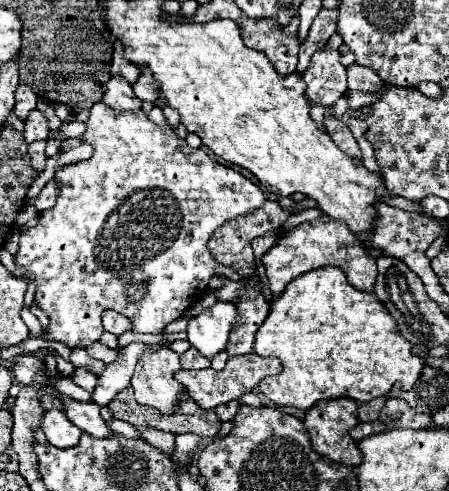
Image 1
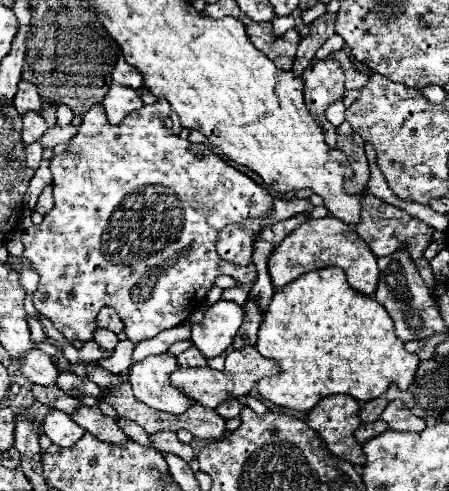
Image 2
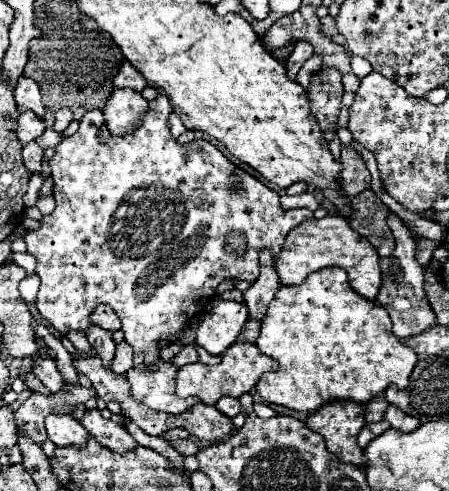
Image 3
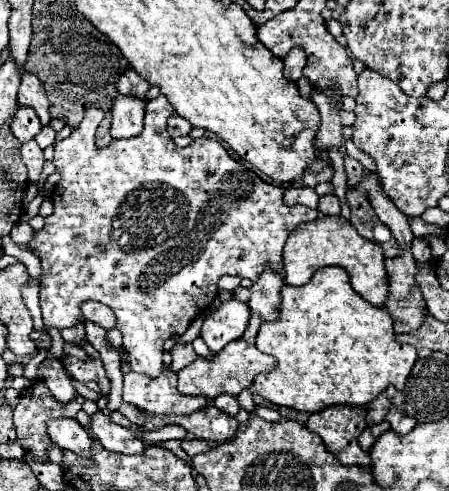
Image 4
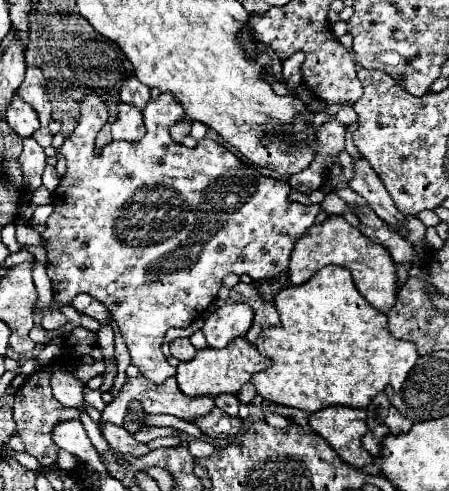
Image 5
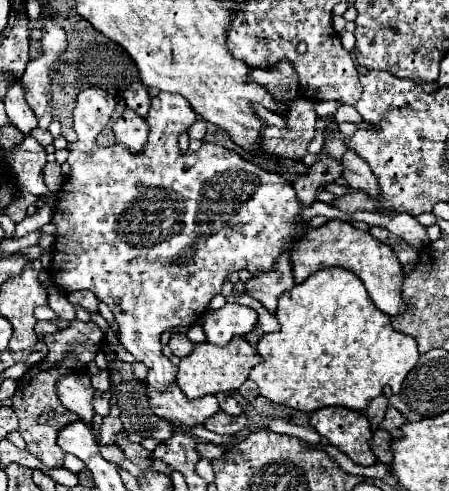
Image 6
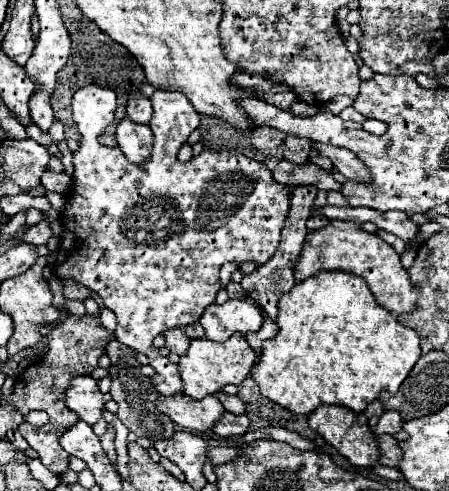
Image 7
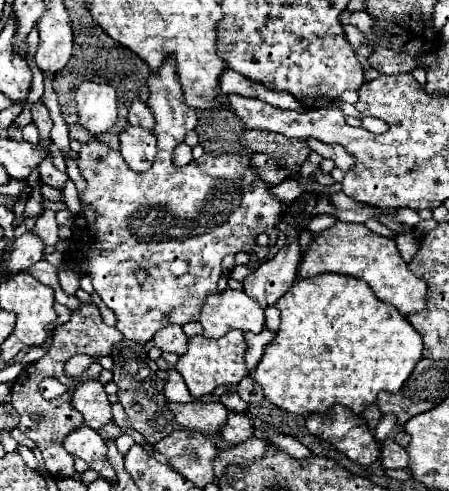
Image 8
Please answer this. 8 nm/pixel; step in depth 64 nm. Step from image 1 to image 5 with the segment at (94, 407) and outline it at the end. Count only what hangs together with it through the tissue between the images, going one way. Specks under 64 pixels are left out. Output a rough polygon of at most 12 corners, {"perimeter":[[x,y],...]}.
{"perimeter":[[106,424],[106,442],[122,454],[144,456],[146,444],[136,442],[124,428]]}

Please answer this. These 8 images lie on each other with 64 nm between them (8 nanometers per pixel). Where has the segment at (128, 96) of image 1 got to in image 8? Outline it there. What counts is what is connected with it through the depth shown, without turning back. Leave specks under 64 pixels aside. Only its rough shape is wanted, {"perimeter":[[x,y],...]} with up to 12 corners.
{"perimeter":[[128,126],[120,132],[120,154],[132,170],[152,168],[156,136]]}

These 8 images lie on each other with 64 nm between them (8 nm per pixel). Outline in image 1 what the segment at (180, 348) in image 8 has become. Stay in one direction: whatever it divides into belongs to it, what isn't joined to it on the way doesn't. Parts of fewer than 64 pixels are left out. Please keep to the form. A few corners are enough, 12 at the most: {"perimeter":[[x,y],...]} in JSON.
{"perimeter":[[196,348],[180,354],[182,368],[208,368],[210,360]]}

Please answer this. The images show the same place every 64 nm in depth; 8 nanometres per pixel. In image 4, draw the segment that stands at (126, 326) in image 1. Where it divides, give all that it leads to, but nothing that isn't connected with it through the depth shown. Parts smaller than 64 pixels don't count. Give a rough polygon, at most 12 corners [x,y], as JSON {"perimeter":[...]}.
{"perimeter":[[86,300],[80,310],[86,320],[106,330],[116,324],[114,312],[100,302]]}

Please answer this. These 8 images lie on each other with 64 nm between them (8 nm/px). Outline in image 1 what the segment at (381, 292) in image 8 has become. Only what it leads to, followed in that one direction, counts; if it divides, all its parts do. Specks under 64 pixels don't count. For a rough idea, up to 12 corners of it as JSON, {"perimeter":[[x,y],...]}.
{"perimeter":[[342,220],[292,228],[264,254],[274,296],[338,266],[372,292],[376,260]]}

